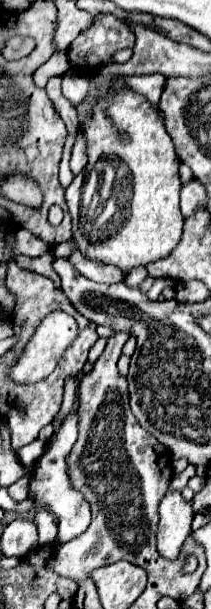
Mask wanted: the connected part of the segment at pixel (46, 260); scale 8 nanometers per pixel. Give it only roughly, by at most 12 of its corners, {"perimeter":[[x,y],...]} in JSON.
{"perimeter":[[52,253],[40,257],[18,255],[20,269],[46,275],[58,287]]}

